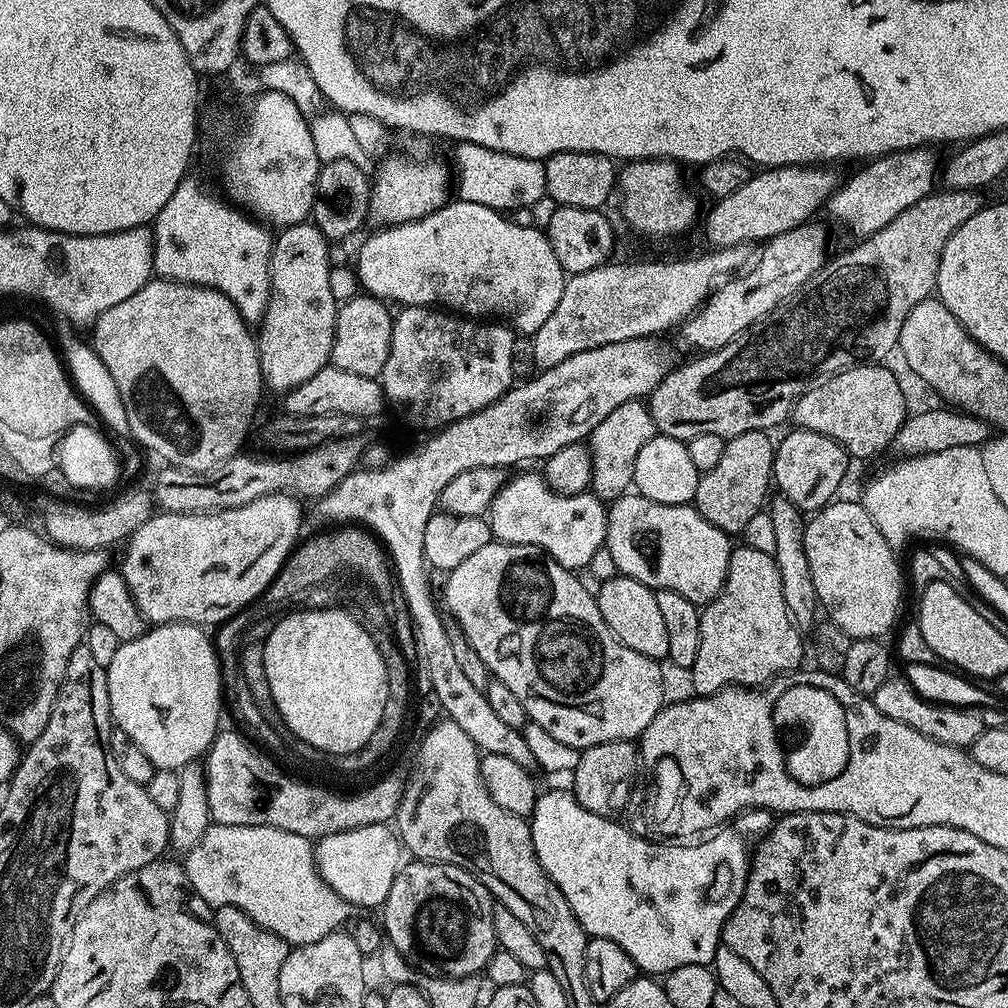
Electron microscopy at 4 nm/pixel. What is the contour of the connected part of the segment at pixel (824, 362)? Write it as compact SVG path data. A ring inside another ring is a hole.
M966 190L933 191L931 196L922 198L918 202L914 202L914 206L902 210L902 214L898 214L898 218L894 218L894 222L882 226L882 230L878 230L872 236L863 237L859 242L856 242L853 248L846 249L841 256L833 255L808 279L807 286L800 288L790 298L786 298L786 302L782 302L773 312L766 314L766 318L754 322L754 326L750 326L745 332L738 333L734 339L726 342L726 346L716 348L713 352L697 355L697 360L692 360L689 364L682 365L681 368L673 367L662 378L662 382L658 382L658 386L646 400L650 414L656 423L657 433L687 442L698 438L698 434L718 434L727 438L738 434L746 434L747 432L772 430L775 424L780 424L783 420L787 421L791 417L796 403L810 389L817 388L818 385L824 383L831 376L837 376L839 372L844 372L847 368L853 368L855 364L887 361L887 356L891 352L895 353L897 351L900 335L902 334L902 322L906 322L906 314L910 314L910 310L914 310L914 306L918 302L929 299L935 293L938 266L942 262L942 250L946 250L946 242L950 242L954 230L958 230L958 226L962 226L962 222L966 222L966 218L970 218L982 206L980 196L981 193L976 190L971 192Z

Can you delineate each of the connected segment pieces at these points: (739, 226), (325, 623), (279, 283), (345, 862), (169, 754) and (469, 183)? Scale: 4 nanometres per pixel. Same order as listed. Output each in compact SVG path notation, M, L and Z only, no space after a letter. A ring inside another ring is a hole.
M795 164L789 168L770 168L757 171L739 190L734 190L726 198L715 201L708 212L708 217L703 217L704 236L709 240L713 249L732 248L736 244L751 245L752 240L763 242L774 238L778 234L786 234L786 230L794 230L800 224L807 224L813 219L816 211L823 209L828 203L829 196L836 191L838 179L828 166L801 166Z
M340 608L293 610L279 617L271 628L268 640L263 641L266 678L289 733L296 735L299 743L316 747L329 757L362 750L362 746L370 742L370 734L378 730L378 722L382 722L382 710L386 710L388 697L386 662L374 638Z
M311 222L292 224L289 228L283 229L279 235L275 237L272 245L272 261L270 262L272 293L268 299L268 309L264 311L264 318L258 325L258 347L265 389L269 393L287 394L290 389L302 386L302 382L314 378L318 370L329 367L336 333L338 303L330 292L328 272L330 242L316 229L316 225Z
M388 824L358 826L338 834L321 836L314 848L320 877L357 909L379 909L383 905L384 899L390 894L396 873L402 867L400 852L402 845L397 833Z
M177 622L149 627L138 638L121 643L108 664L108 697L112 722L121 728L150 758L158 770L179 770L203 757L216 737L222 708L220 662L213 641L203 627Z
M463 142L457 143L456 148L456 168L454 164L454 172L460 175L460 192L458 192L459 199L466 202L478 202L478 206L490 206L497 210L509 210L508 208L528 208L531 204L536 204L541 199L545 199L548 187L546 186L546 170L544 169L543 160L535 160L534 158L522 158L518 154L506 154L505 152L499 152L498 150L490 150L486 146L478 146L477 144L466 144Z

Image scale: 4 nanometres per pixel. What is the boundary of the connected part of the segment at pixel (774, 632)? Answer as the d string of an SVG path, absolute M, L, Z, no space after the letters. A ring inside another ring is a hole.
M747 546L733 547L726 582L720 593L709 604L703 605L700 613L698 658L694 658L694 666L690 669L691 691L697 696L713 696L715 692L733 686L754 688L767 685L777 676L797 671L801 667L803 639L805 637L786 610L786 601L782 598L782 578L778 574L775 556L762 554L762 550Z

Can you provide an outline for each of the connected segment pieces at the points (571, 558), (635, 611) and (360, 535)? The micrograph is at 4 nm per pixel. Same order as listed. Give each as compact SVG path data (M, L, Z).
M539 471L524 472L507 481L492 499L486 519L501 544L529 544L541 548L564 568L587 569L590 558L608 539L608 508L591 491L564 496L555 492Z
M616 575L609 580L599 581L594 595L598 614L602 614L602 622L610 626L610 630L630 650L638 650L638 654L646 654L646 658L657 662L668 660L670 641L666 635L666 626L658 607L658 598L653 589L629 576Z
M332 526L306 540L297 543L291 556L284 561L280 573L268 585L272 590L272 596L268 596L268 600L280 600L280 596L288 596L288 592L296 592L296 588L315 584L328 576L328 572L336 572L336 568L356 568L356 572L364 572L372 584L377 583L380 592L389 592L393 587L394 573L388 553L371 532L359 526Z

